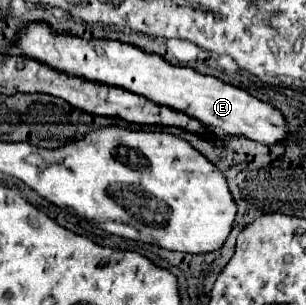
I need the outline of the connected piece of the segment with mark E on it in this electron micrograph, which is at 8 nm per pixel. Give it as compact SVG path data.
M44 22L28 24L20 32L18 54L30 56L46 66L52 66L60 72L82 76L92 82L102 82L110 86L126 88L134 94L146 96L156 104L164 104L188 116L194 116L202 124L216 130L220 136L244 136L248 140L260 142L264 146L284 144L288 140L288 126L278 108L268 102L262 102L242 88L230 86L214 76L202 76L186 66L172 66L156 54L138 50L136 46L122 44L116 40L82 40L78 36L54 34Z

